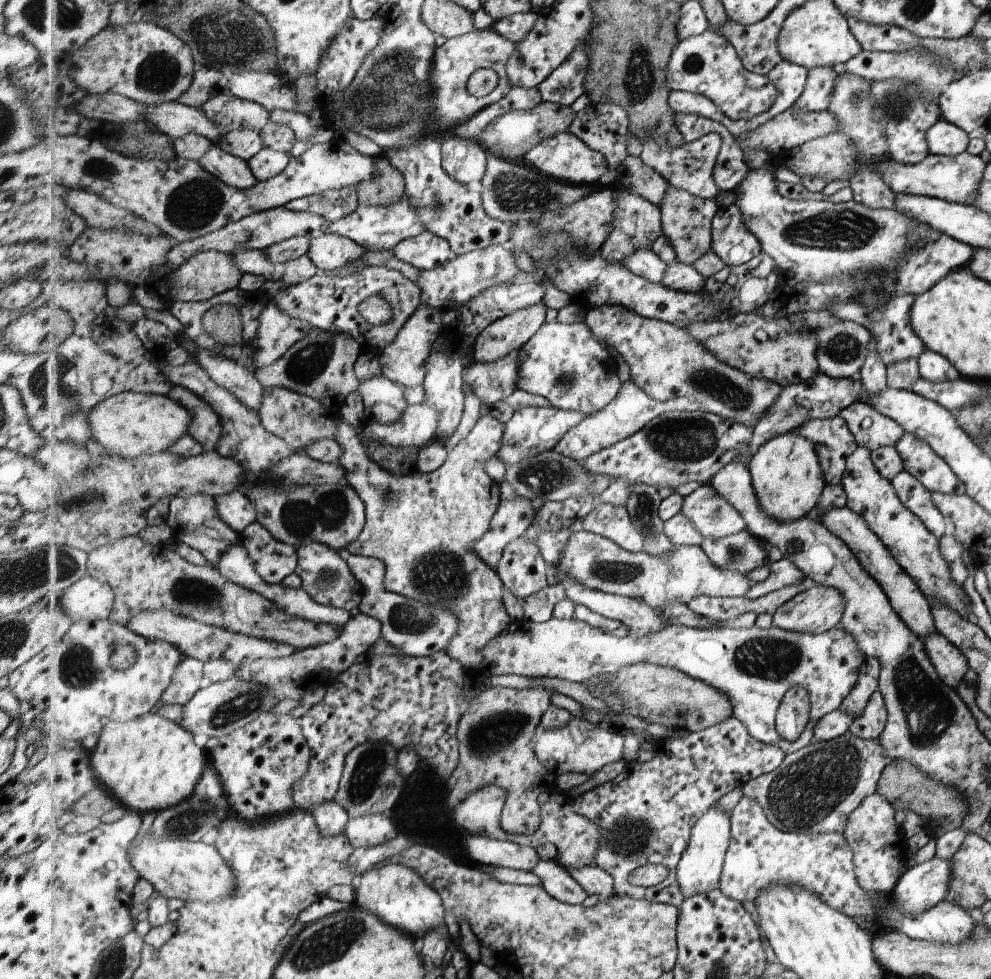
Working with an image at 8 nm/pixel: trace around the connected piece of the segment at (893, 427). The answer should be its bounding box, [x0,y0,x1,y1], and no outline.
[840,400,905,451]

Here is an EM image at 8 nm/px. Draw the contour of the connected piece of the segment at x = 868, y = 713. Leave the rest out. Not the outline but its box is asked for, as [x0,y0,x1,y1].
[850,691,888,741]

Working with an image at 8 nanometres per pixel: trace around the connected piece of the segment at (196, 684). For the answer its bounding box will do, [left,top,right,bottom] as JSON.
[162,657,210,705]

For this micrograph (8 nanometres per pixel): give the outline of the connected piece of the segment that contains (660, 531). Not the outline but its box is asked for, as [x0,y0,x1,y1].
[627,483,675,556]

